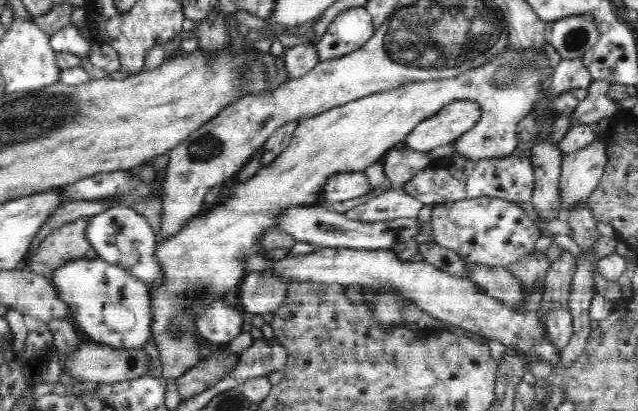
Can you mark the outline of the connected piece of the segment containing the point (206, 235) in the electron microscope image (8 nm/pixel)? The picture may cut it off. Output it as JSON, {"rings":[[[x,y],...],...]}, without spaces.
{"rings":[[[507,42],[493,59],[479,66],[471,66],[468,70],[456,75],[455,78],[423,79],[405,81],[399,87],[391,87],[385,91],[376,91],[367,95],[330,108],[313,118],[302,120],[296,128],[289,146],[267,168],[258,170],[250,179],[233,184],[232,193],[222,203],[213,204],[207,214],[195,217],[177,236],[156,244],[155,256],[163,271],[163,280],[157,285],[148,285],[151,299],[153,299],[154,324],[151,329],[151,338],[159,351],[159,360],[162,360],[161,377],[165,380],[179,379],[189,369],[198,366],[208,357],[204,351],[206,343],[198,335],[196,321],[203,308],[215,300],[224,301],[225,294],[233,288],[240,286],[246,276],[243,273],[240,260],[245,253],[250,253],[255,246],[261,246],[261,236],[267,228],[276,226],[276,214],[281,207],[299,206],[300,204],[316,204],[328,206],[320,198],[324,182],[331,175],[340,171],[364,171],[370,164],[377,162],[395,147],[397,142],[405,141],[413,128],[417,127],[427,118],[434,117],[445,105],[453,101],[471,101],[479,105],[481,119],[478,123],[462,134],[455,141],[455,151],[467,160],[479,161],[486,158],[499,158],[511,155],[520,141],[515,132],[517,124],[528,116],[533,110],[543,90],[543,82],[554,76],[555,65],[561,59],[558,50],[551,46],[551,42],[543,42],[531,46],[511,46]]]}

